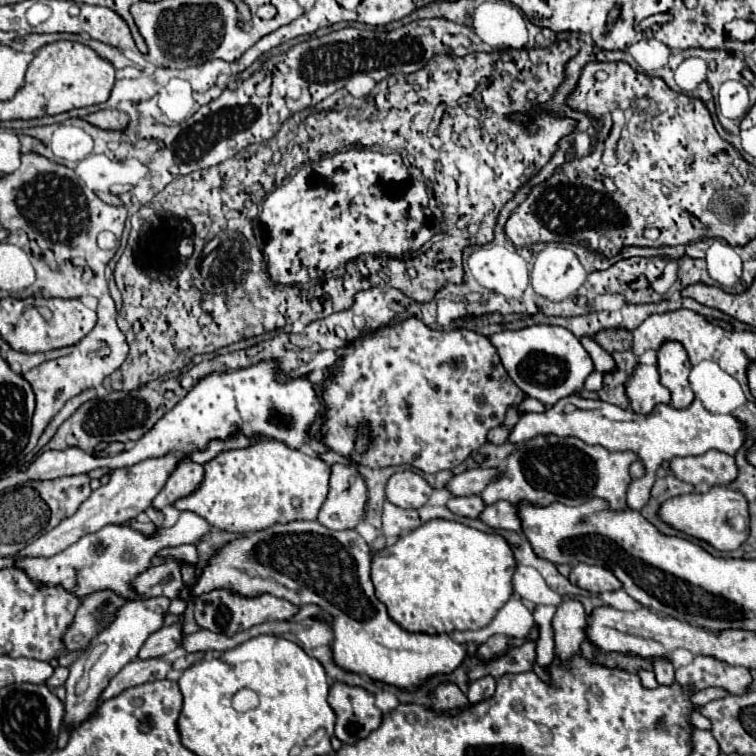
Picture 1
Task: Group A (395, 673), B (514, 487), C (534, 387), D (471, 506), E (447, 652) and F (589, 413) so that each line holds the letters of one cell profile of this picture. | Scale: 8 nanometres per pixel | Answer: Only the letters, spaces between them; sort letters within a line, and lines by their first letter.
A E
B
C
D
F

